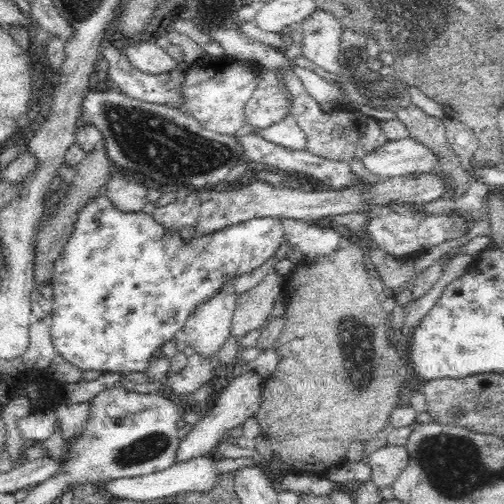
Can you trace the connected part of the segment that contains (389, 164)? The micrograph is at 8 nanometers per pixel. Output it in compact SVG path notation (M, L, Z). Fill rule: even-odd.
M406 138L387 142L362 158L364 168L380 180L438 171L438 159L422 143Z

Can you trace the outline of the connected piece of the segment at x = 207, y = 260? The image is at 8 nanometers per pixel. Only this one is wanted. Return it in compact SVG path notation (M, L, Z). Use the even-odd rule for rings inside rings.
M98 196L93 197L90 201L84 204L84 208L80 208L80 212L76 214L76 222L74 222L74 229L72 230L72 234L70 234L70 238L68 238L68 242L66 242L66 246L64 246L63 254L56 260L56 263L53 264L53 271L52 271L52 285L54 285L54 296L53 302L51 306L51 312L48 315L51 325L51 341L55 348L55 352L60 353L68 362L74 364L74 366L78 366L82 370L100 370L102 372L123 372L125 374L129 374L131 372L146 372L149 376L149 381L157 381L156 378L150 376L149 371L149 361L159 353L159 348L168 340L172 338L176 338L176 334L182 330L184 323L188 320L188 316L192 314L192 311L198 306L202 304L205 300L208 300L211 296L214 296L218 291L219 288L225 283L226 279L230 277L234 277L234 280L242 274L246 274L246 272L252 272L253 270L261 267L268 259L272 256L275 256L275 253L280 248L281 242L284 240L284 225L282 225L282 221L277 218L260 218L256 217L252 220L246 220L240 224L232 224L232 226L228 226L228 228L224 228L224 230L220 230L220 232L212 232L212 234L202 234L202 236L198 236L193 238L190 242L183 242L180 238L179 232L172 232L171 230L167 230L164 228L159 222L154 220L154 217L149 213L144 213L143 211L140 212L122 212L119 208L116 208L111 202L110 199L106 196Z

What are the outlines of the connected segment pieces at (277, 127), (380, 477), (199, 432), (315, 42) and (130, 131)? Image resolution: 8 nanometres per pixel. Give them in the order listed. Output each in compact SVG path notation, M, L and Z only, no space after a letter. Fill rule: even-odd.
M292 113L288 114L282 122L274 124L268 129L258 129L257 132L252 132L262 139L268 140L276 145L288 148L289 150L308 150L308 141L306 134L300 129L297 119Z
M405 446L380 447L368 458L371 481L380 489L390 487L408 461L409 456Z
M247 366L239 377L229 379L228 386L221 393L217 393L216 406L210 410L210 414L193 425L193 429L179 442L175 462L186 462L200 456L210 457L211 452L228 430L242 424L250 415L258 412L265 379L254 369L250 371L251 367L253 366Z
M315 10L300 23L299 27L303 29L302 54L314 62L316 66L324 68L326 72L338 75L342 70L342 64L338 58L341 55L341 34L346 28L343 28L341 22L333 15L333 11Z
M113 86L107 91L86 91L81 106L77 129L87 123L98 128L114 169L134 172L156 187L213 189L241 159L248 161L244 148L234 136L210 131L179 109L132 98Z

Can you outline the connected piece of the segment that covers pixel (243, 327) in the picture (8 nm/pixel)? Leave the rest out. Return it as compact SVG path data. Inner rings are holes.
M274 268L254 288L238 295L230 329L232 336L240 340L270 320L274 300L279 294L282 296L286 279Z

